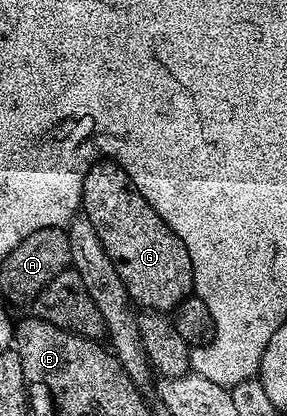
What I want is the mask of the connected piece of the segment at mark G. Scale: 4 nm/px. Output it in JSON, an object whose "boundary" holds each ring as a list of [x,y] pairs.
{"boundary":[[[98,160],[89,166],[80,198],[83,215],[94,226],[98,242],[102,242],[110,262],[114,262],[114,270],[118,270],[118,278],[122,278],[133,305],[150,312],[171,313],[193,291],[190,254],[186,254],[186,246],[176,237],[174,230],[158,218],[150,202],[146,202],[146,198],[142,198],[142,194],[132,187],[127,171],[112,160]]]}

